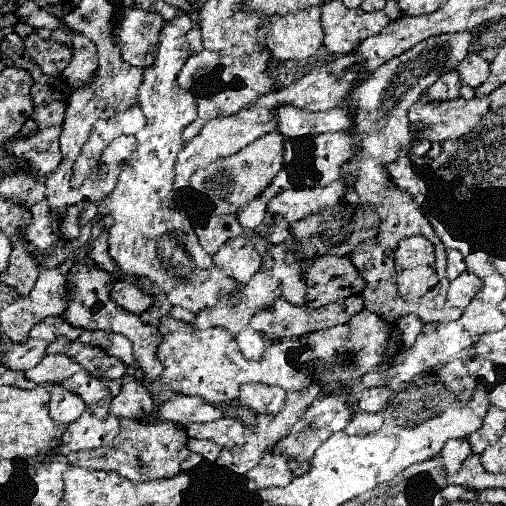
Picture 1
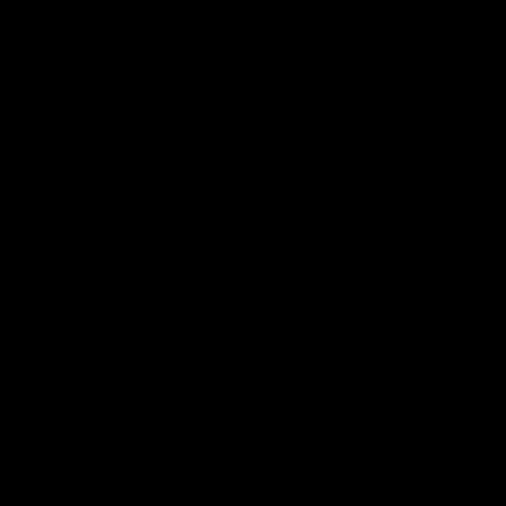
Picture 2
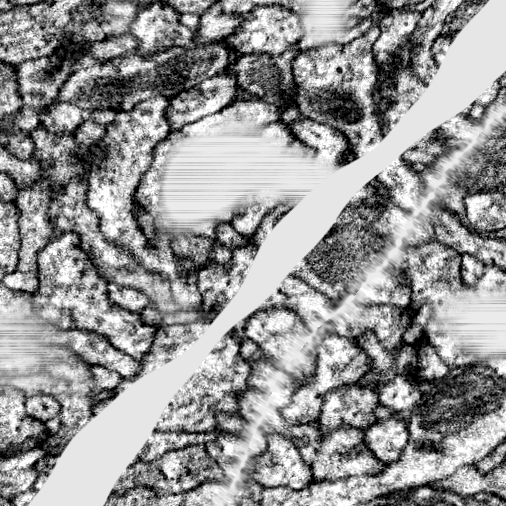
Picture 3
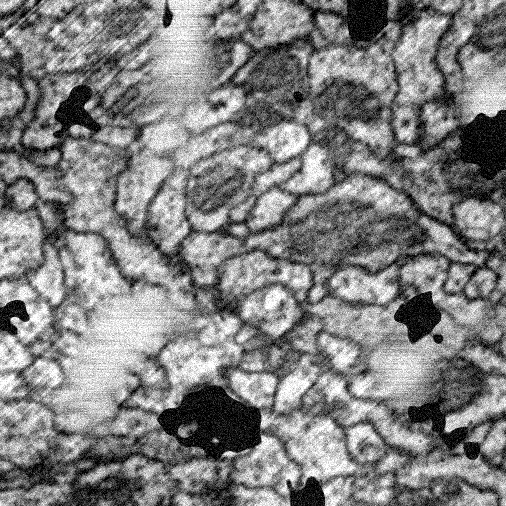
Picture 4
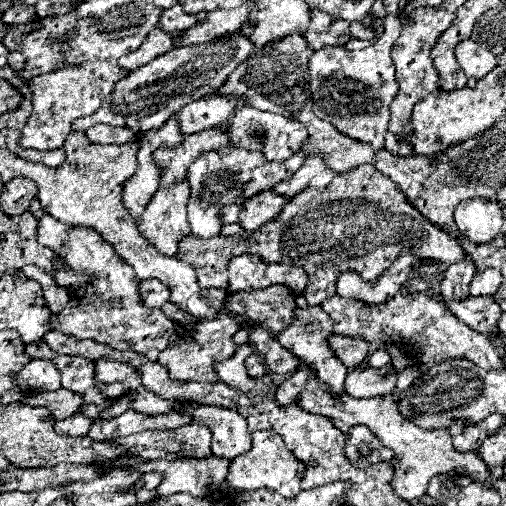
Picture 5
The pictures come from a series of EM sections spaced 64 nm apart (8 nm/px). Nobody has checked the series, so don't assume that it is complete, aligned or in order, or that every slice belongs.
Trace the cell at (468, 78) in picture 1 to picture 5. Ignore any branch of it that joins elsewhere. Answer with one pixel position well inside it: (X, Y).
(476, 61)

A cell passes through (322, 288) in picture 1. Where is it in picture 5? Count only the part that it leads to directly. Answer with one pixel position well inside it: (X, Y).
(349, 286)

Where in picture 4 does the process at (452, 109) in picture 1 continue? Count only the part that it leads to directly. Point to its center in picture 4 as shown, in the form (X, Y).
(414, 57)

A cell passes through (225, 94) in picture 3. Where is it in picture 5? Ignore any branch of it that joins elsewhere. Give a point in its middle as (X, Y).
(210, 112)

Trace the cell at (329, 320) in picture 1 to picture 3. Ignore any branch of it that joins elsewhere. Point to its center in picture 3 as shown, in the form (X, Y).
(280, 333)

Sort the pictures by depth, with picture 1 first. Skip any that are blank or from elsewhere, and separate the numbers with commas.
1, 3, 4, 5

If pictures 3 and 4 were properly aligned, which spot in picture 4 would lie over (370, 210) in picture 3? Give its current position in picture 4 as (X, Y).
(367, 193)

